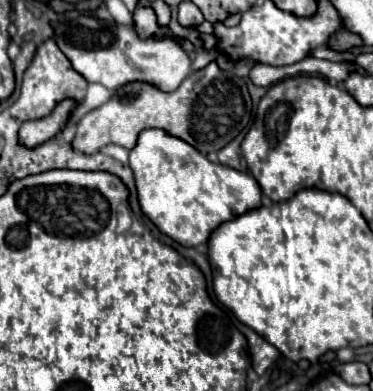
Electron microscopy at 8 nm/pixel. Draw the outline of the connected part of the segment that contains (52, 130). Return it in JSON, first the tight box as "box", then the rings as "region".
{"box":[20,98,76,148],"region":[[[72,98],[62,100],[48,116],[32,120],[32,122],[24,122],[20,128],[20,146],[24,148],[36,148],[48,140],[52,140],[68,122],[72,110],[76,108],[76,102]]]}

